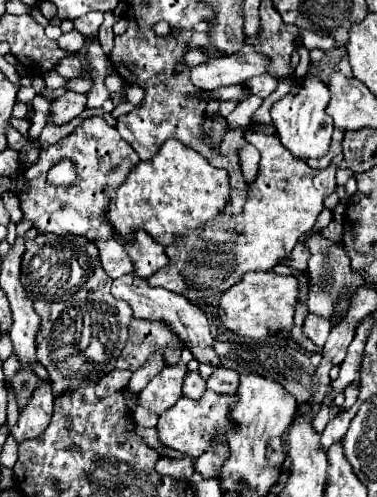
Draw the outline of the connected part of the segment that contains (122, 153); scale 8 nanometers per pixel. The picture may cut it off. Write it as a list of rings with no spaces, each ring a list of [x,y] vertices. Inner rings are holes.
[[[89,117],[73,133],[41,151],[39,161],[23,171],[29,179],[29,191],[19,195],[23,217],[29,219],[39,233],[83,235],[89,241],[109,239],[113,237],[113,229],[107,219],[109,201],[137,161],[139,157],[133,147],[121,139],[121,135],[109,127],[103,117]],[[63,159],[75,163],[77,179],[67,187],[53,187],[47,183],[47,171]]]

